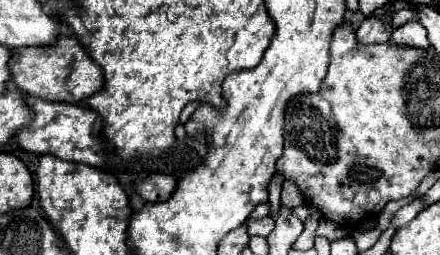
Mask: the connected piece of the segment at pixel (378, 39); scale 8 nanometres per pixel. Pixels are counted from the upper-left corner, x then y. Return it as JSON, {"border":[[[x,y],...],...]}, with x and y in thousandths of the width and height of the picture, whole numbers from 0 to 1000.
{"border":[[[843,63],[843,71],[830,71],[830,86],[811,110],[807,149],[825,180],[834,180],[834,173],[870,173],[870,165],[884,157],[889,125],[893,125],[893,110],[875,78],[861,78],[857,63]]]}

